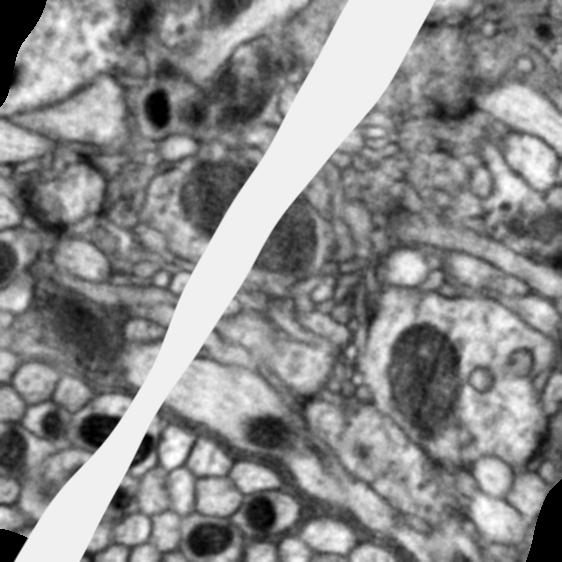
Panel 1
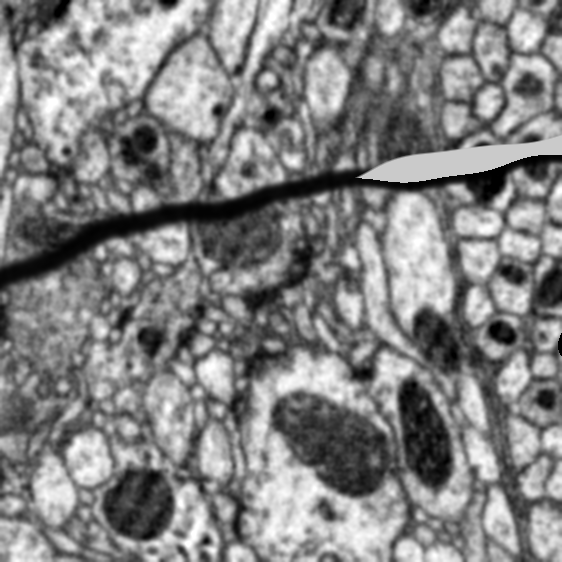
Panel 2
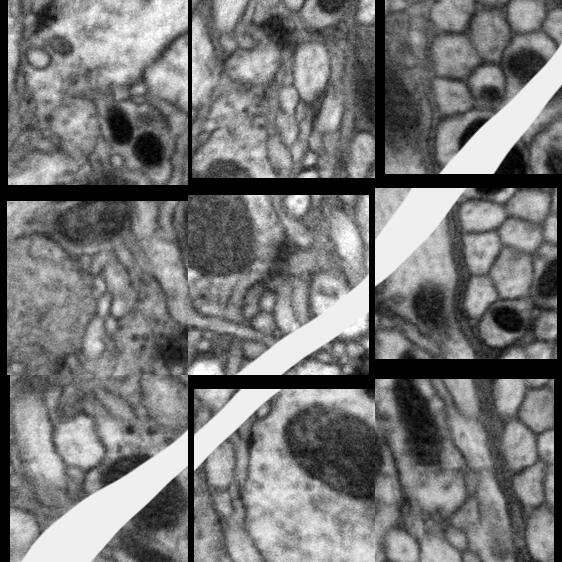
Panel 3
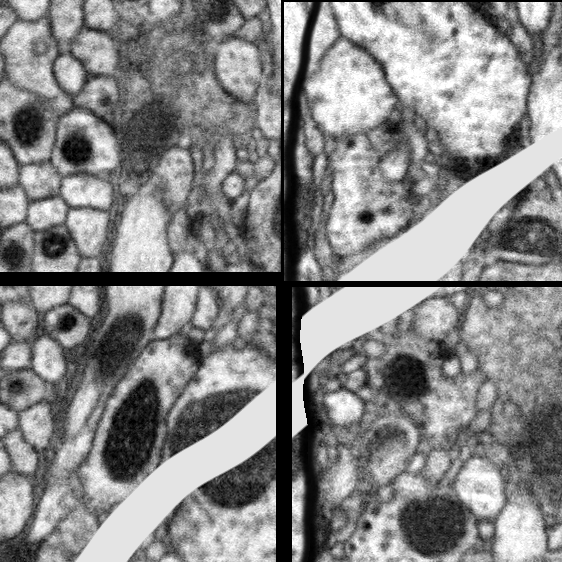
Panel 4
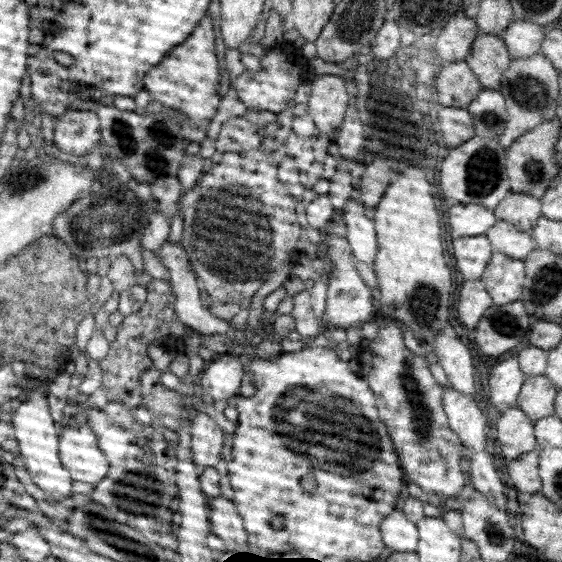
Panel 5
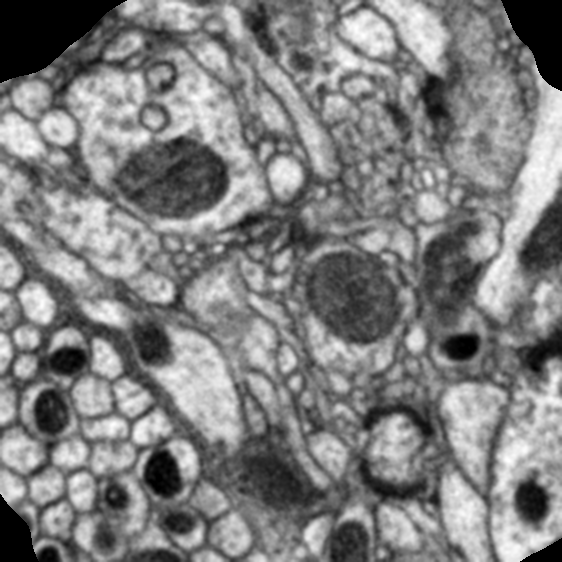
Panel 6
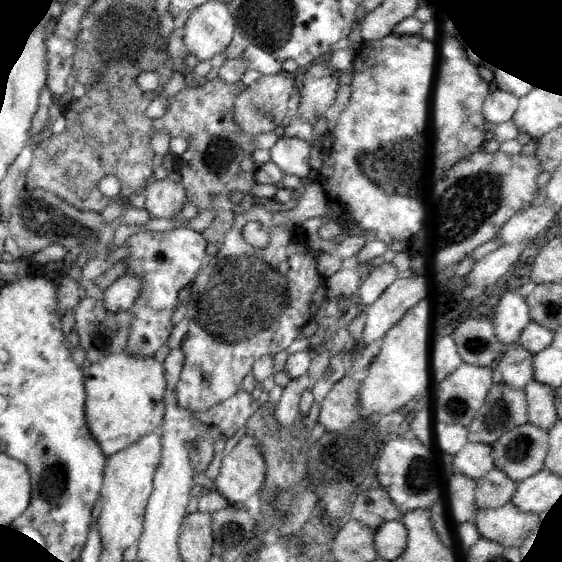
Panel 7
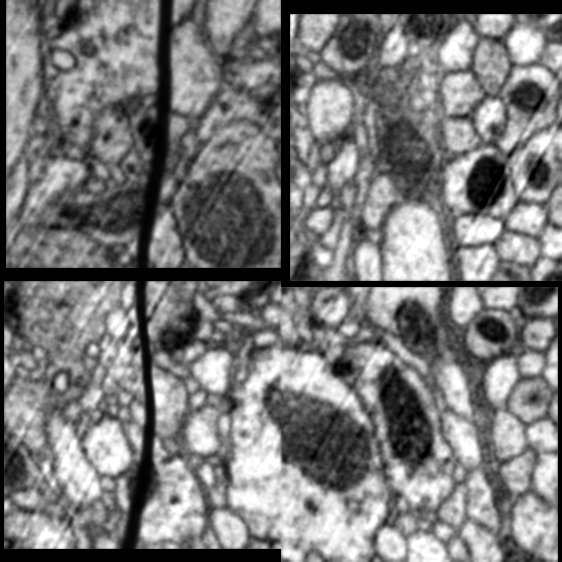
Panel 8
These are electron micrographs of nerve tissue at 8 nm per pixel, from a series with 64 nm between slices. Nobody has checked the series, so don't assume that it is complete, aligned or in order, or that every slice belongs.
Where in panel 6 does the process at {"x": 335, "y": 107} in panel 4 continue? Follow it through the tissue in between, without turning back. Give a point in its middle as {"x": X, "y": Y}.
{"x": 471, "y": 412}

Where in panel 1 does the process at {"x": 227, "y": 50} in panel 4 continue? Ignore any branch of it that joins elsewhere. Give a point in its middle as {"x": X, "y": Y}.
{"x": 82, "y": 257}

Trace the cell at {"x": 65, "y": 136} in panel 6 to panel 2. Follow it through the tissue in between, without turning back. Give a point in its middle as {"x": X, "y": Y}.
{"x": 409, "y": 555}

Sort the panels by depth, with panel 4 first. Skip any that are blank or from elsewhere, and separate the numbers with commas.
4, 7, 2, 8, 3, 5, 1, 6

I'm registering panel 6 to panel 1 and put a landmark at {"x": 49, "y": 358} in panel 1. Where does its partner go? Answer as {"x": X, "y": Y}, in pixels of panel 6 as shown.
{"x": 252, "y": 519}

